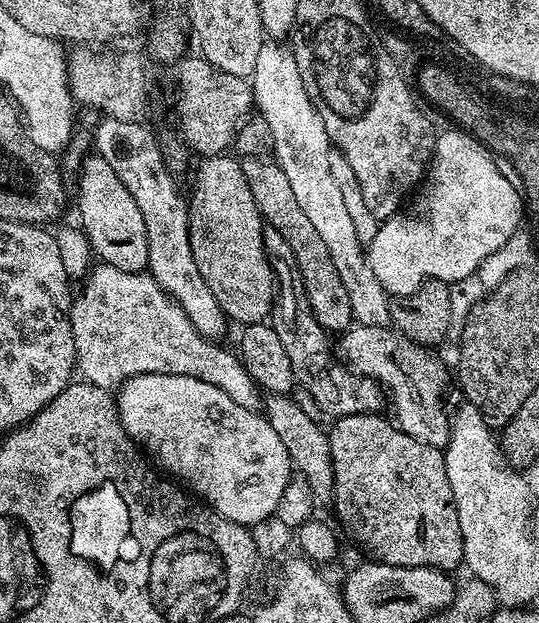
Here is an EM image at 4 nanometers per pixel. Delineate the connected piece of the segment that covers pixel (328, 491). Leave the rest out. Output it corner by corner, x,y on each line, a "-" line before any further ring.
266,394
263,399
263,414
271,425
271,429
275,429
279,441
283,441
283,445
287,448
296,474
308,483
314,500
318,504
328,504
333,498
333,486
335,485
335,471
331,465
328,430
320,422
308,418
299,409
299,406
295,405
292,394

